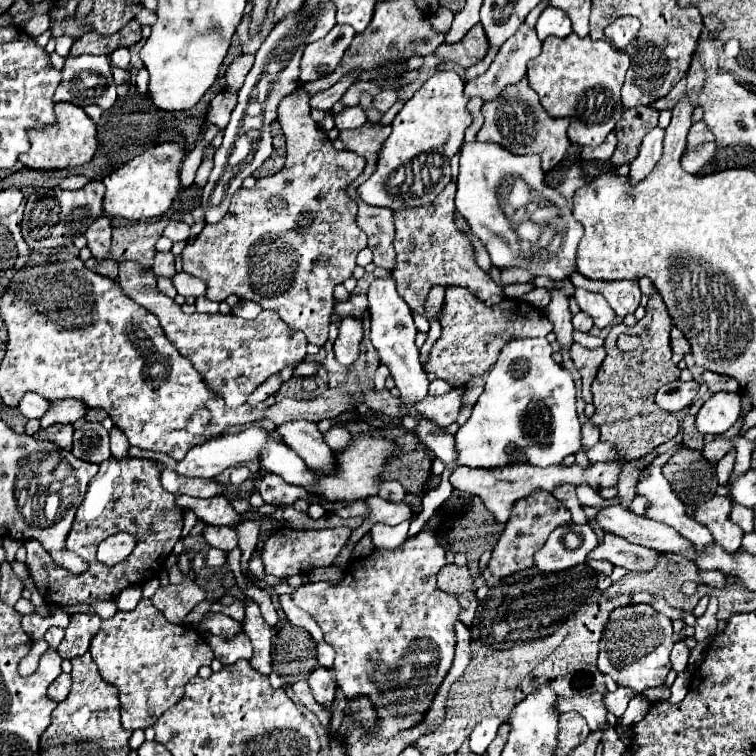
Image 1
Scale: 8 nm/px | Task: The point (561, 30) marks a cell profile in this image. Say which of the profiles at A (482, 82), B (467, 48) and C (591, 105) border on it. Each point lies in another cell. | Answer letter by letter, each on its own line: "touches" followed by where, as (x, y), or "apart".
A: touches (537, 34)
B: apart
C: touches (557, 37)

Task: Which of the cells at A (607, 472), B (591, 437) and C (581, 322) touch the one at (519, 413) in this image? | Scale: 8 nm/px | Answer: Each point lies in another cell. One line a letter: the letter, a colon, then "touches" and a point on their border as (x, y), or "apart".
A: touches (507, 466)
B: touches (582, 439)
C: apart

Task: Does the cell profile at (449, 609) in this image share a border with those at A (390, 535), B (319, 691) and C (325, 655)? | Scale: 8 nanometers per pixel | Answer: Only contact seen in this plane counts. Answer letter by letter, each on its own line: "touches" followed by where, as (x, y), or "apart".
A: touches (390, 548)
B: touches (334, 677)
C: touches (334, 650)

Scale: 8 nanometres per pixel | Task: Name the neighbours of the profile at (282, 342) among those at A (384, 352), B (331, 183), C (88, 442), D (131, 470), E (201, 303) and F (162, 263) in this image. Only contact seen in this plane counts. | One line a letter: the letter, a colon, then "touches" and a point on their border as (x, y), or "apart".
A: apart
B: touches (287, 323)
C: apart
D: apart
E: touches (207, 313)
F: touches (153, 273)

